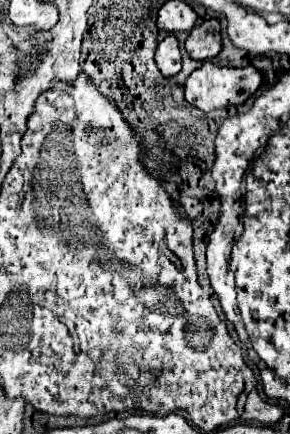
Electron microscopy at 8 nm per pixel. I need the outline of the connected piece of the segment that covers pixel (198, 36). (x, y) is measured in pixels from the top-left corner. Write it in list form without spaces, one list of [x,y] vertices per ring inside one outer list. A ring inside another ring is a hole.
[[[197,25],[189,31],[189,37],[185,41],[185,49],[191,59],[197,59],[197,61],[211,59],[221,51],[221,35],[209,33],[207,25]]]

